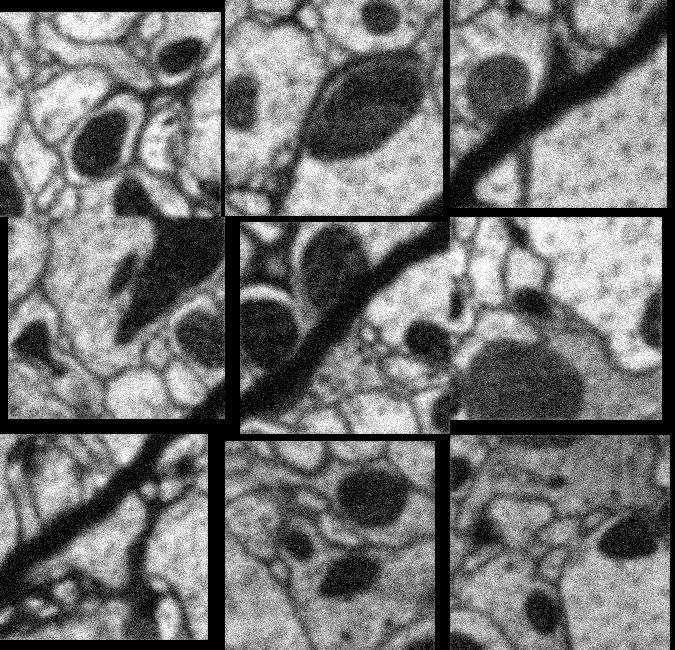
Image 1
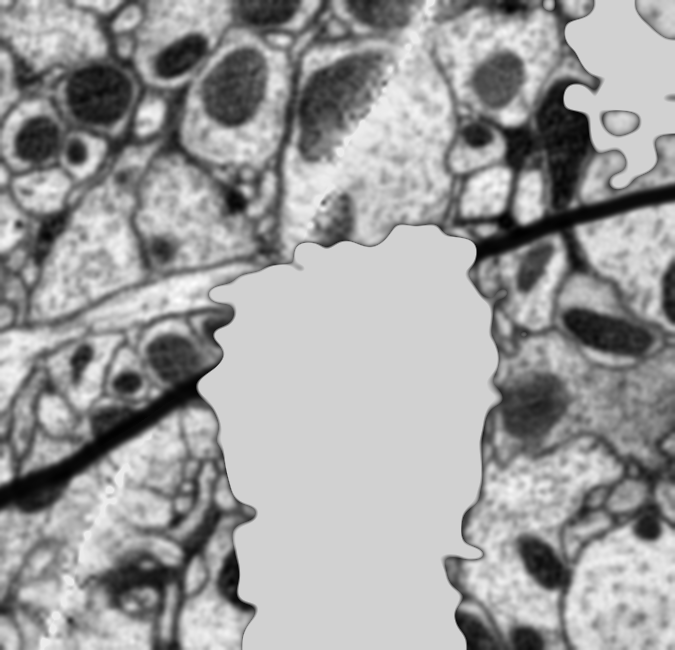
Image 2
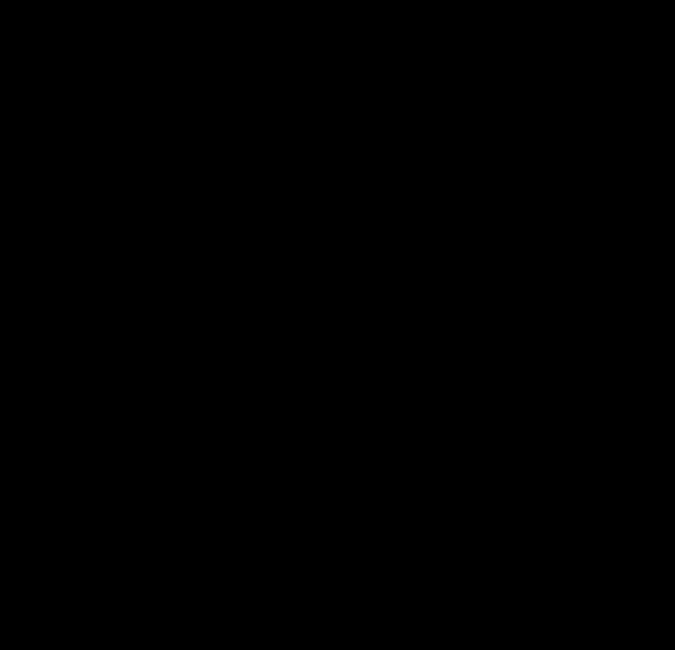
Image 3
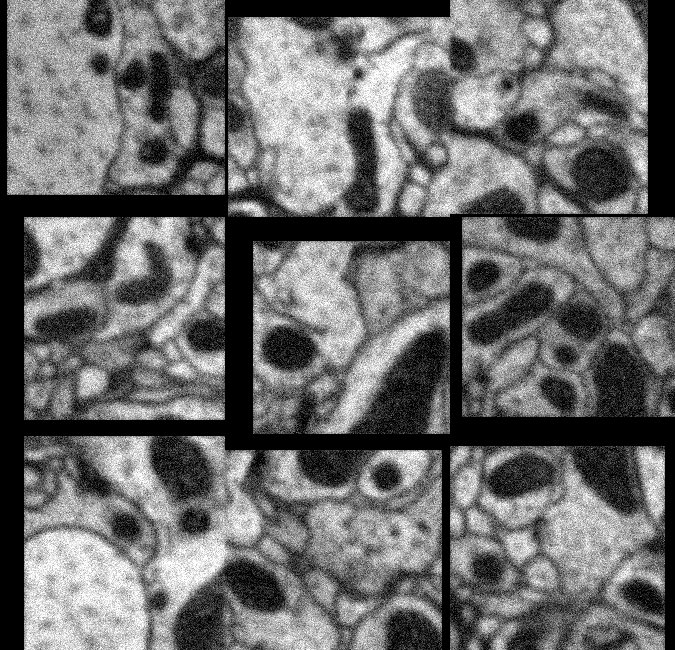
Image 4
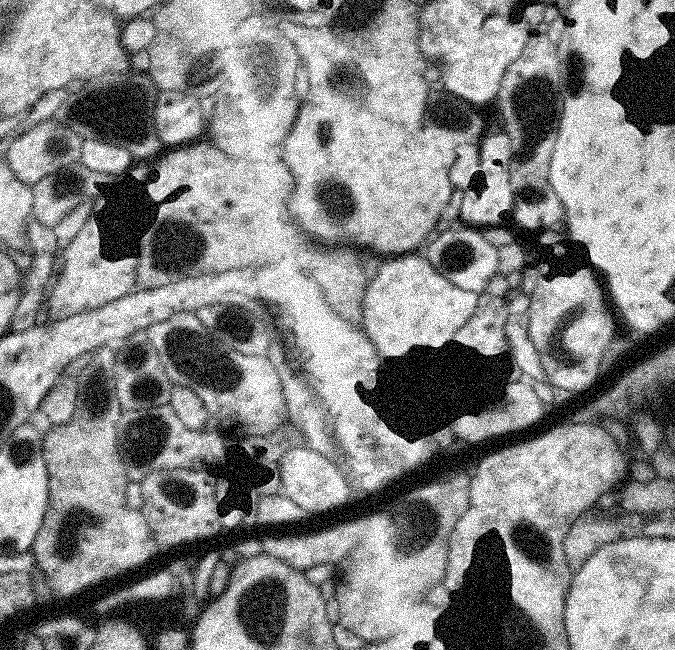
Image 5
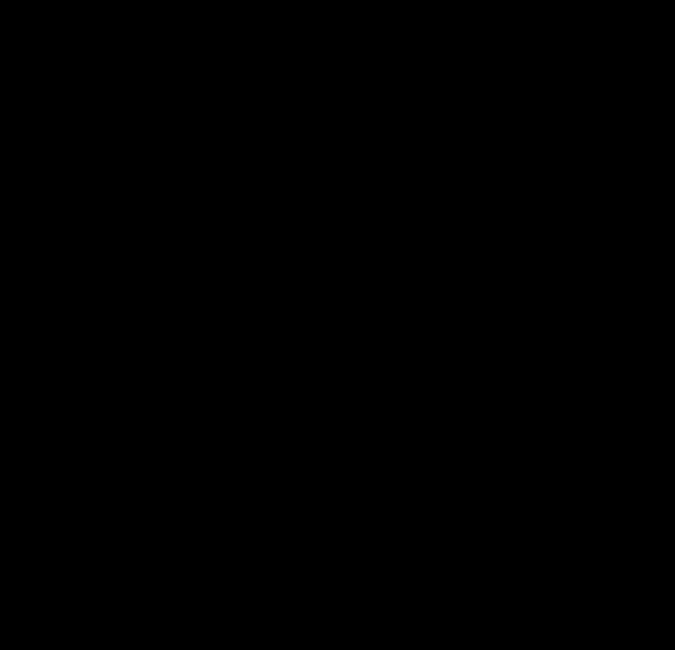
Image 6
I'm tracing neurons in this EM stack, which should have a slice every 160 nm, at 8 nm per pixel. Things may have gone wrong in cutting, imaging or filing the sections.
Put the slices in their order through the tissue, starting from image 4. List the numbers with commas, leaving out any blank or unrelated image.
4, 5, 2, 1

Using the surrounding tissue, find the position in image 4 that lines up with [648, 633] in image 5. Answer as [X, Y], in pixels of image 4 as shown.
[67, 620]

